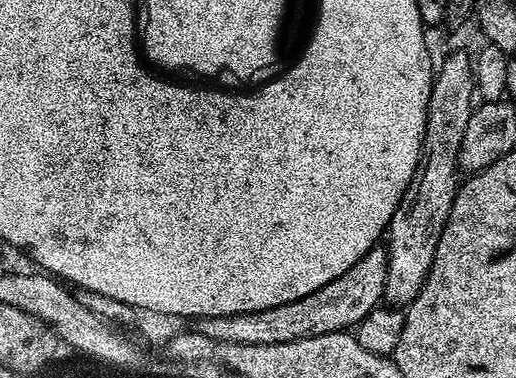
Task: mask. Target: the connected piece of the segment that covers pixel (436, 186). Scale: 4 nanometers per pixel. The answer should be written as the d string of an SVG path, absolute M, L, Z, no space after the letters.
M454 53L443 65L441 62L437 66L434 84L430 86L422 154L416 171L400 199L400 207L396 207L396 215L392 215L390 220L388 275L384 279L384 297L391 306L411 305L416 295L420 295L420 287L424 287L428 279L428 271L436 255L436 243L440 243L444 223L448 223L448 215L452 211L454 194L458 192L458 152L460 143L464 141L464 130L468 128L470 114L476 108L475 101L471 54Z

